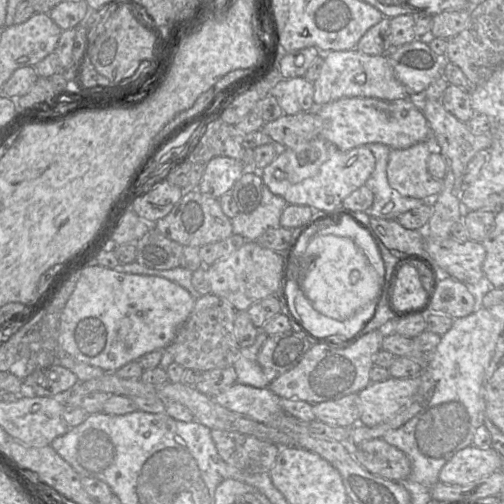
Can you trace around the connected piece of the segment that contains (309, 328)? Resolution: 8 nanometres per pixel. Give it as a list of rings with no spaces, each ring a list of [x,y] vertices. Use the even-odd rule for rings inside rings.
[[[349,216],[337,221],[317,219],[300,235],[291,256],[285,296],[296,322],[315,338],[348,341],[373,318],[375,304],[382,295],[385,266],[375,240],[364,225]]]

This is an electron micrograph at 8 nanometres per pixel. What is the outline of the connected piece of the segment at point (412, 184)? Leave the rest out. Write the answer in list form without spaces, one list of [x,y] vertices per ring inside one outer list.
[[[430,141],[406,149],[391,149],[387,164],[390,186],[403,196],[433,200],[443,187],[443,180],[434,178],[427,168],[433,149]]]

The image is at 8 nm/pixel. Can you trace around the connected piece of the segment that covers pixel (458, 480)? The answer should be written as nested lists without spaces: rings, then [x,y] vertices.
[[[472,444],[459,450],[441,468],[439,481],[467,485],[499,470],[502,461],[503,458],[494,448],[479,448]]]

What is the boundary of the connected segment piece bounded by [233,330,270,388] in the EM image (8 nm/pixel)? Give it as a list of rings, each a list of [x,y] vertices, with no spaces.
[[[259,330],[253,345],[245,348],[240,347],[237,359],[233,367],[237,374],[237,381],[240,384],[253,386],[255,388],[268,387],[266,376],[258,363],[258,353],[268,335]]]

